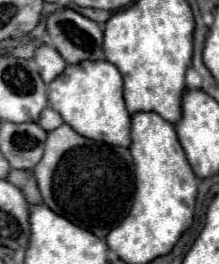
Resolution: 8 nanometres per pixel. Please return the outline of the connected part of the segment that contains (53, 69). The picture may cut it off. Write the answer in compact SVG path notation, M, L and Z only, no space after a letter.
M41 45L35 51L35 63L39 65L39 73L47 85L49 81L55 81L67 67L65 59L51 45Z

